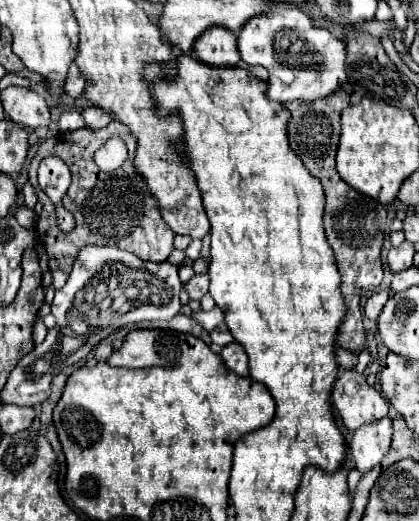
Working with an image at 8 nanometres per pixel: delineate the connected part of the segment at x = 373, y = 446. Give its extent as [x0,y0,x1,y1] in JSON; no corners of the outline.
[350,418,392,474]

